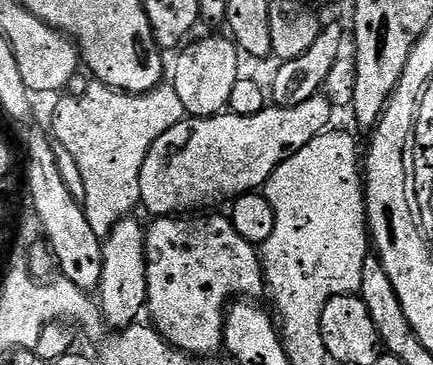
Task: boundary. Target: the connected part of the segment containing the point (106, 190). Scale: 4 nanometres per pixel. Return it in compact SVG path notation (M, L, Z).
M90 82L83 94L65 94L58 100L61 101L53 108L51 136L54 141L62 143L75 158L86 190L83 203L87 222L91 222L91 230L95 230L95 234L104 238L111 234L116 224L130 219L136 213L133 211L141 204L139 178L151 146L160 136L167 134L171 126L186 119L187 113L183 101L172 86L158 86L152 92L134 94L119 92L100 82Z

